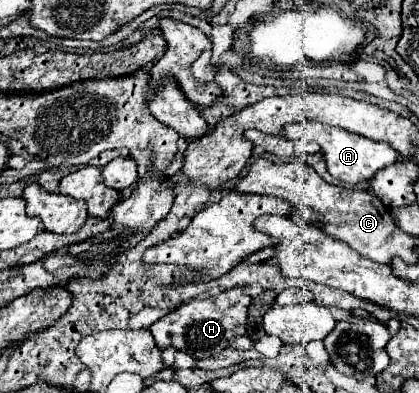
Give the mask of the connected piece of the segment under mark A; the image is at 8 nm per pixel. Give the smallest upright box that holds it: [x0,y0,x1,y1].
[280,121,400,185]

